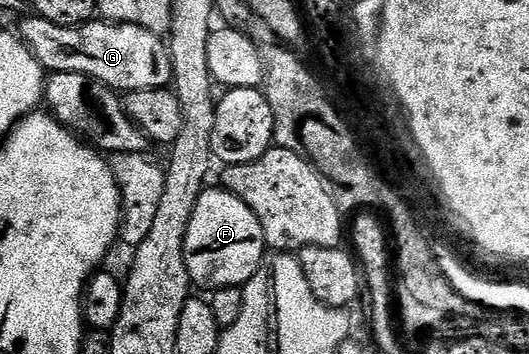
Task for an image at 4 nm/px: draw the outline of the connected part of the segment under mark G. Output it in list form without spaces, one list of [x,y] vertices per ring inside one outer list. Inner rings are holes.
[[[38,16],[30,17],[17,26],[17,33],[43,65],[44,71],[57,74],[81,72],[112,86],[116,92],[161,90],[172,85],[175,68],[171,47],[164,35],[128,22],[92,20],[83,26],[65,28],[49,24],[49,20]]]

